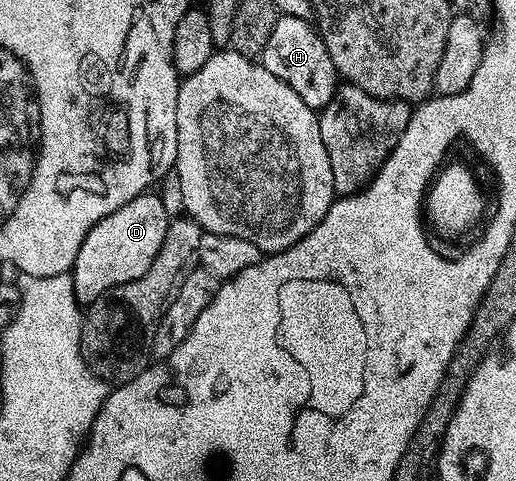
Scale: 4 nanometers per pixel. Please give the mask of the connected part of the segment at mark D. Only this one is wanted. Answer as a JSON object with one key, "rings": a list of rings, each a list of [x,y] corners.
{"rings":[[[148,191],[129,199],[123,207],[117,207],[113,215],[105,215],[89,231],[89,235],[83,237],[81,247],[77,251],[77,259],[71,267],[70,276],[73,279],[75,298],[81,303],[95,301],[102,293],[117,287],[121,283],[130,283],[133,279],[141,279],[149,267],[153,267],[153,259],[157,251],[161,251],[161,243],[165,243],[165,231],[169,227],[172,218],[167,216],[165,203],[161,203],[158,192]]]}

